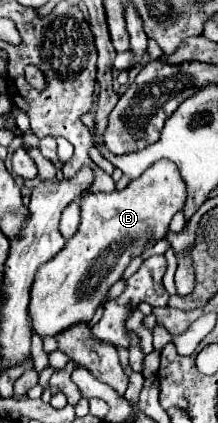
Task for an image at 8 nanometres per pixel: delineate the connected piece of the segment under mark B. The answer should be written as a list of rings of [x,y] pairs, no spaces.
[[[166,159],[156,161],[154,165],[150,165],[138,179],[130,181],[130,185],[128,185],[126,189],[122,189],[122,191],[116,191],[116,189],[114,189],[112,193],[86,193],[86,195],[82,197],[82,201],[80,201],[80,225],[78,225],[78,231],[74,233],[74,237],[70,237],[70,239],[66,241],[64,249],[62,249],[54,259],[50,259],[50,263],[44,263],[42,267],[38,267],[38,275],[34,277],[34,287],[30,289],[30,325],[32,325],[32,331],[34,331],[36,335],[40,335],[40,337],[54,337],[54,335],[66,331],[66,329],[72,327],[72,325],[88,323],[88,321],[94,317],[94,313],[96,313],[96,309],[98,309],[98,305],[100,305],[100,299],[102,299],[104,295],[108,295],[108,289],[120,279],[120,275],[124,273],[124,269],[128,267],[128,263],[130,263],[134,257],[138,257],[144,249],[152,247],[156,241],[160,241],[160,239],[166,237],[168,225],[170,225],[172,217],[184,207],[184,201],[186,201],[186,183],[182,181],[182,177],[180,177],[180,173],[178,173],[178,167],[176,167],[174,163],[170,163],[170,161],[166,161]]]

